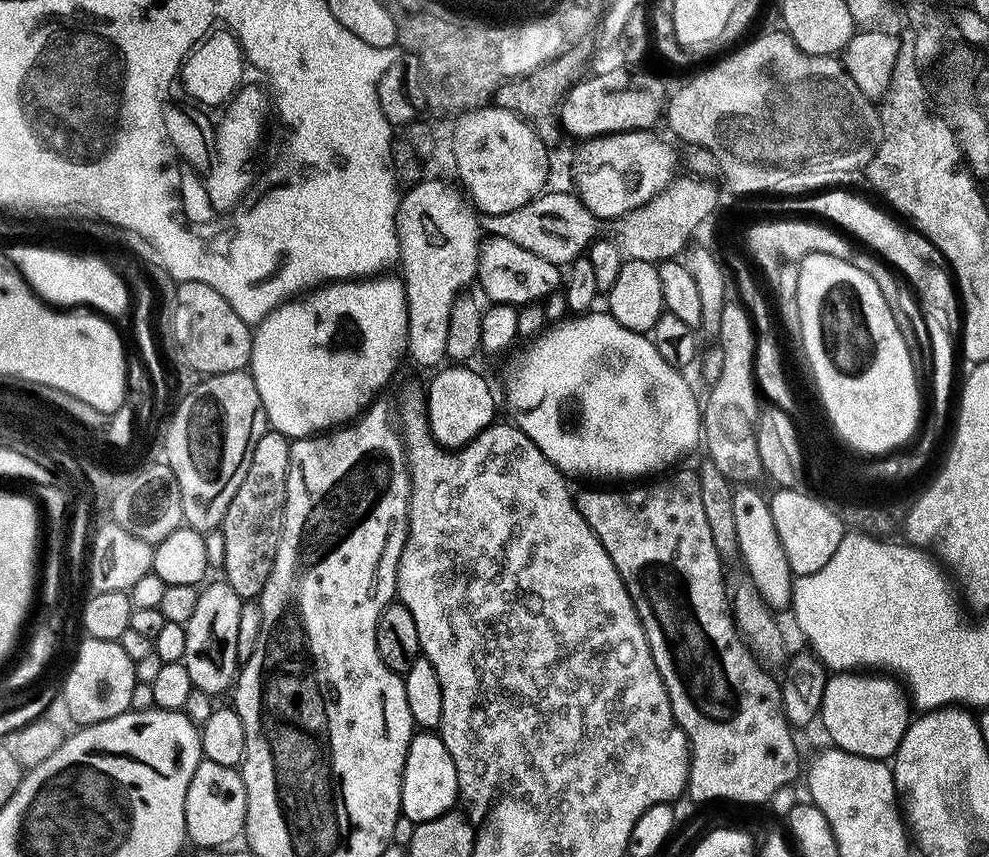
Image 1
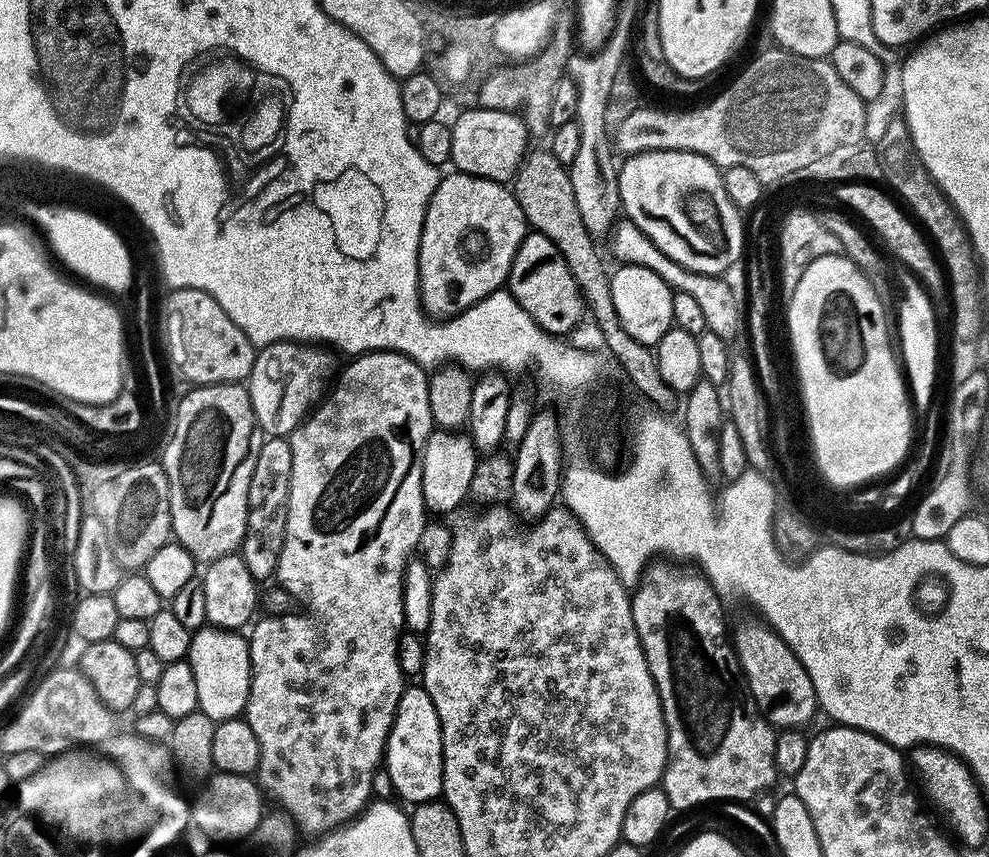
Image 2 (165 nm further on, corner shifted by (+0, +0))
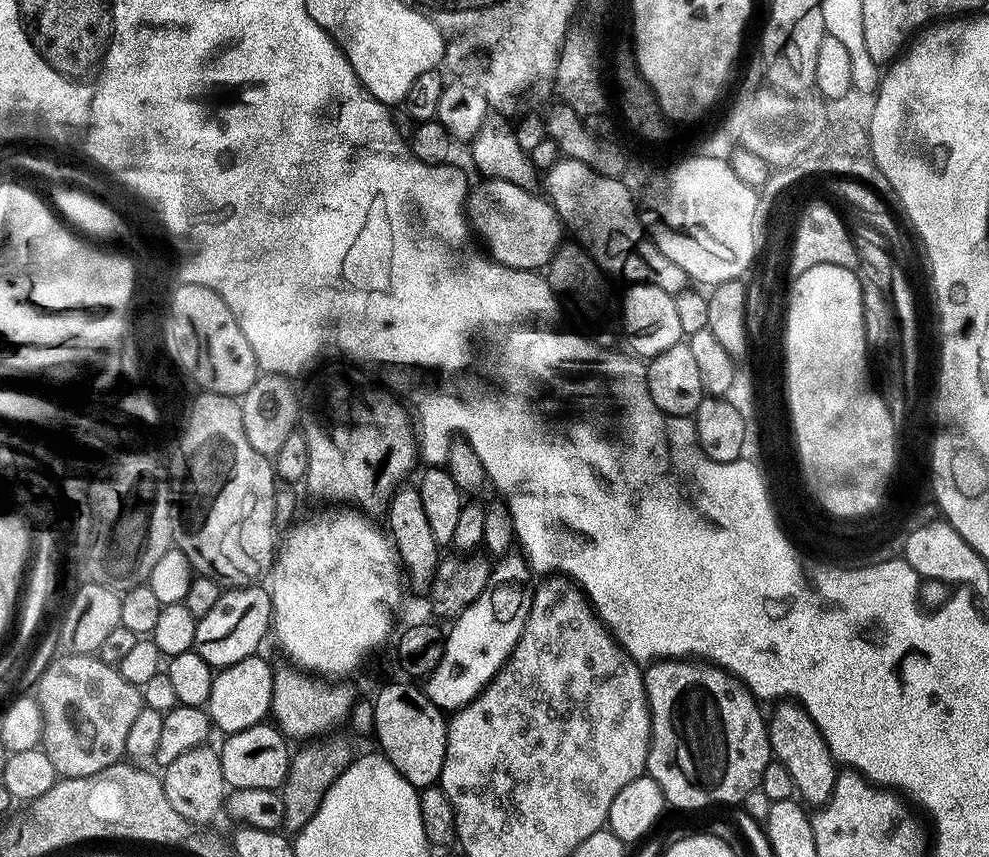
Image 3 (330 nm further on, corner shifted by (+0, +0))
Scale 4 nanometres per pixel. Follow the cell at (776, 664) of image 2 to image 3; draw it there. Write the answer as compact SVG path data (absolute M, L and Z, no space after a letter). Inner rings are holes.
M780 702L767 717L768 737L772 747L775 763L786 766L790 770L790 778L794 778L796 796L805 805L819 806L825 804L836 785L838 765L830 754L830 746L826 738L818 730L818 726L806 714L806 710L795 702Z

